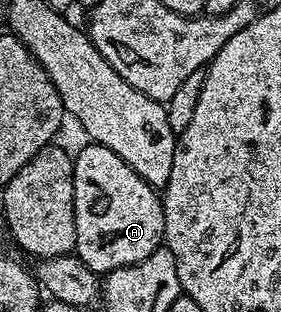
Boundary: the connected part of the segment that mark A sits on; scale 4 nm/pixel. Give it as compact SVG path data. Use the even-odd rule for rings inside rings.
M85 143L73 157L75 255L92 273L104 275L147 259L165 240L165 207L158 190L147 184L115 151Z

